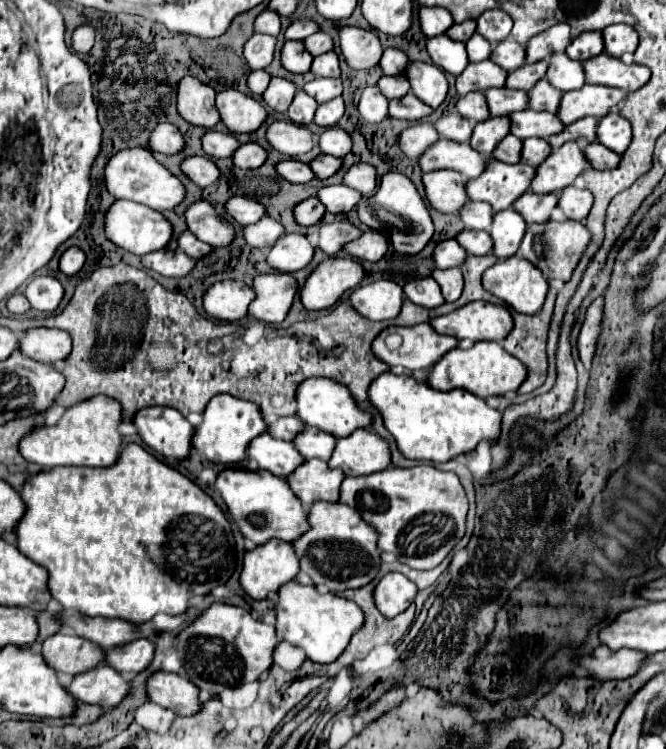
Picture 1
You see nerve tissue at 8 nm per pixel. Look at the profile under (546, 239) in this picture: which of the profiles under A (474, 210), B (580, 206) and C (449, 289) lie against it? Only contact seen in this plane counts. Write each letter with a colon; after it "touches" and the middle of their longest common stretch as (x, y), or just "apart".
A: apart
B: touches (572, 219)
C: apart

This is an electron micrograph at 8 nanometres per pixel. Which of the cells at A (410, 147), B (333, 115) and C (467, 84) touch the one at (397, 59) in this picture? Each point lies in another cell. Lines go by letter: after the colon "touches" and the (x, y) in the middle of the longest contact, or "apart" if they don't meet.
A: apart
B: apart
C: apart

